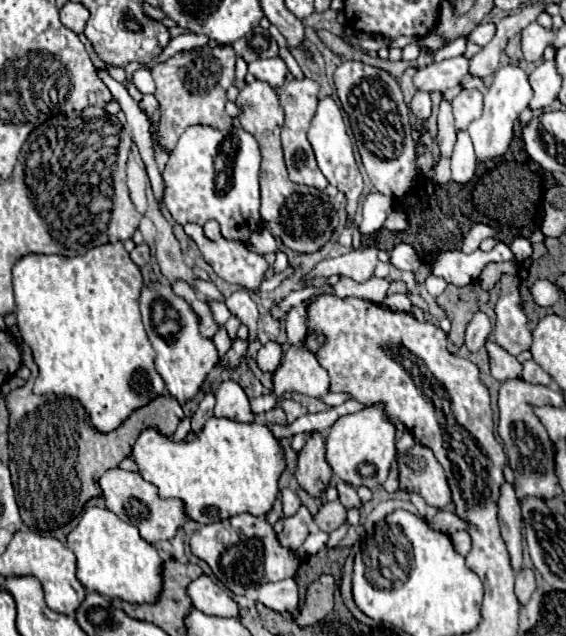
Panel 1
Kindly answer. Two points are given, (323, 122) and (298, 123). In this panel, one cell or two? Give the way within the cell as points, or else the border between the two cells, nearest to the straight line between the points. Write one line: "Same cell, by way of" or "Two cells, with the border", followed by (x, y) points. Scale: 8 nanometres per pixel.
Two cells, with the border (319, 99), (316, 114), (307, 132), (307, 138), (314, 150), (318, 167), (329, 184)

